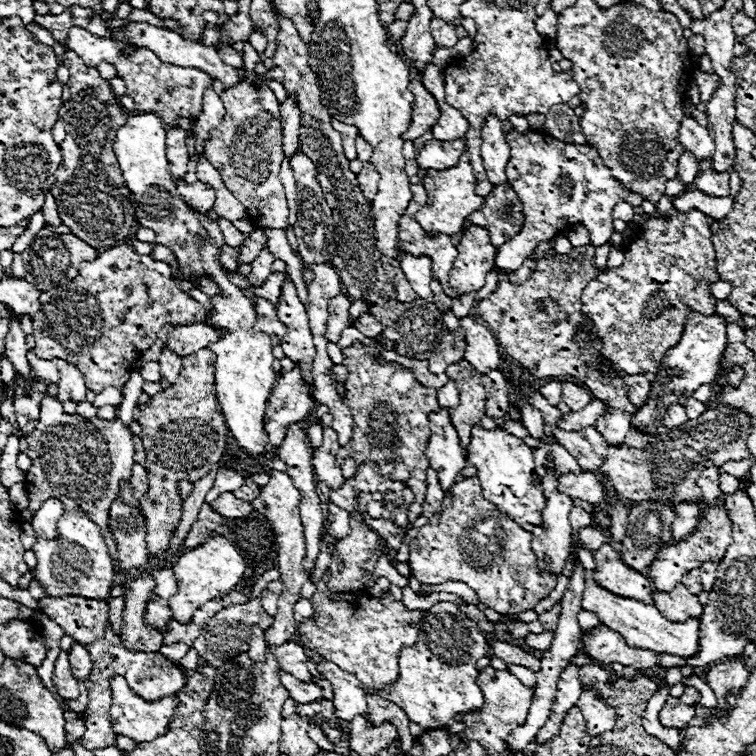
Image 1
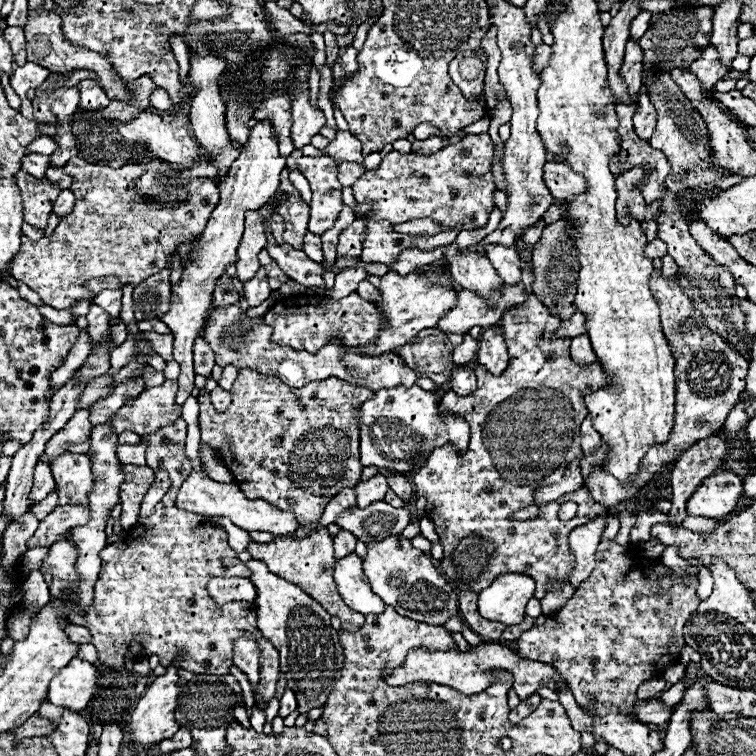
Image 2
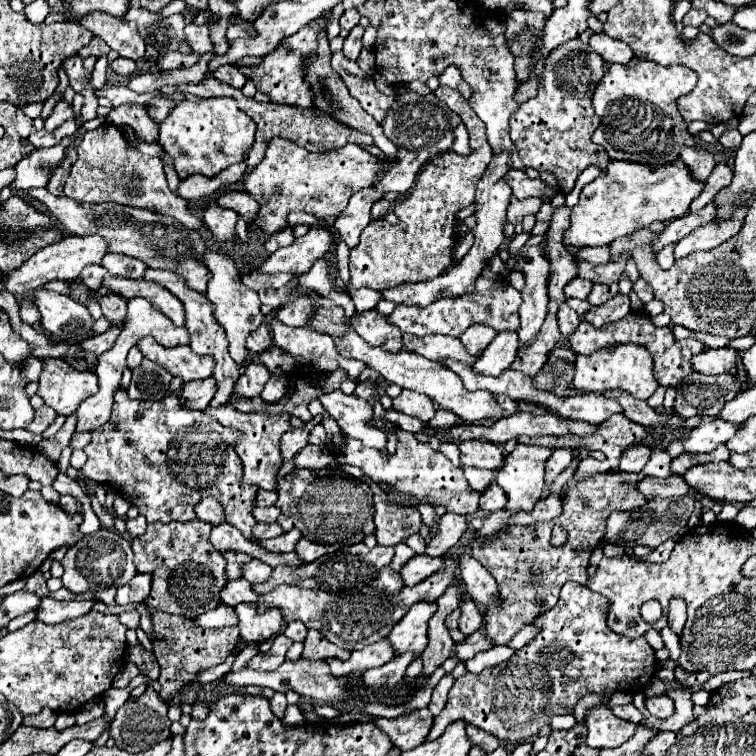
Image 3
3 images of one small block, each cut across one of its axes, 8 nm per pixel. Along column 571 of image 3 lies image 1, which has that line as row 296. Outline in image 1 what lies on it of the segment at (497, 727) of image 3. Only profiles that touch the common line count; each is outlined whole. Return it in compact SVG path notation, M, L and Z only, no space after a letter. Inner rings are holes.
M672 208L670 214L648 218L644 226L640 226L634 242L630 242L630 246L624 250L626 260L620 268L602 270L600 280L586 284L582 292L582 312L594 320L596 336L604 342L602 354L610 362L618 364L618 368L622 368L626 374L658 374L662 356L682 338L688 314L716 314L716 300L710 294L710 284L718 282L720 276L716 272L716 250L710 236L712 230L706 214L698 210L680 214L676 208Z

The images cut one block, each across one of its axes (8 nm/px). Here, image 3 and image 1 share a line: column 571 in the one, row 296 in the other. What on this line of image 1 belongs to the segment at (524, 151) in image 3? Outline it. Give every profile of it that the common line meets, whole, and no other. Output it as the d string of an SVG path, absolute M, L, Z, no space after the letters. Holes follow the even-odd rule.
M130 244L110 248L92 262L82 262L78 276L64 288L50 288L42 292L40 304L42 308L38 310L38 316L32 318L36 338L34 352L48 360L60 358L78 366L84 374L86 388L92 392L102 392L106 386L124 388L134 364L140 360L142 352L158 340L164 324L182 326L206 320L204 307L174 284L170 266L162 260L154 260L152 256L140 256Z

